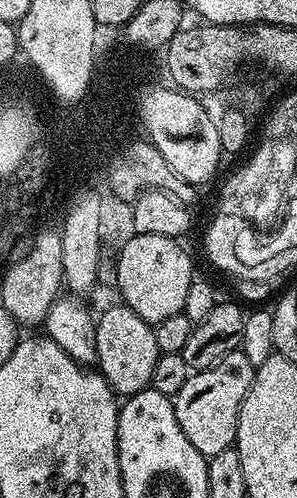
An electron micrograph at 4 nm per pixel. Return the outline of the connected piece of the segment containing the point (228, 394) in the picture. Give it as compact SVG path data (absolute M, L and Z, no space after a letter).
M242 350L230 351L213 367L190 374L172 397L176 421L180 421L184 437L196 445L201 455L209 457L235 446L240 405L252 385L255 370Z

